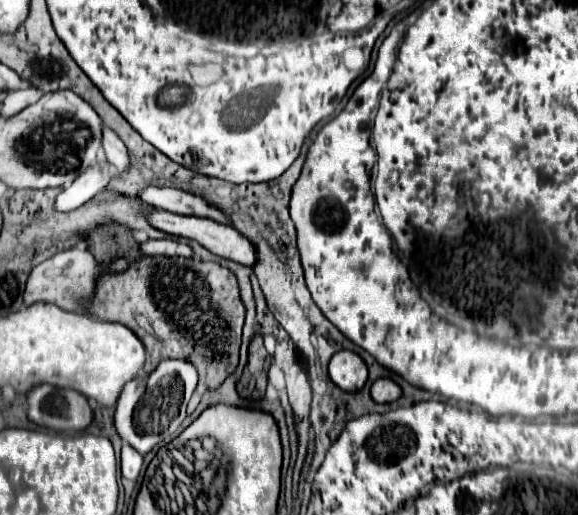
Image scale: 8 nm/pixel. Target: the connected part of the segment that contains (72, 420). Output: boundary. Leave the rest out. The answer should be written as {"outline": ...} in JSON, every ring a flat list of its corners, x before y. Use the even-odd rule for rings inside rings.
{"outline":[[41,384,27,394,29,420,57,432,81,432,93,420,85,396,69,388]]}

